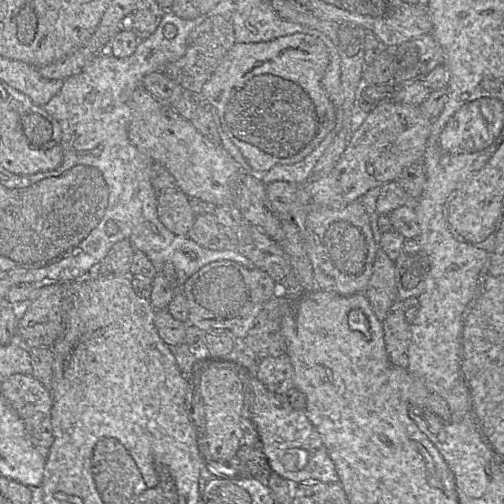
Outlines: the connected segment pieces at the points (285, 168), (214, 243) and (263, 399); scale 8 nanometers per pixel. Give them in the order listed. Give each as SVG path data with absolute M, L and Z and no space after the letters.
M337 121L332 129L316 148L302 161L295 164L275 165L266 172L256 172L256 178L265 185L275 181L303 184L312 176L312 171L329 144L337 134Z
M213 213L197 215L187 236L209 250L233 249L233 241L225 234Z
M248 374L246 388L251 393L251 418L270 470L294 485L302 482L338 483L334 462L304 410L295 410L286 395L272 393L255 376Z

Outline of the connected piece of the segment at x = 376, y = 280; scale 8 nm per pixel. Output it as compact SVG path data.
M379 248L373 264L366 295L373 311L380 321L384 321L390 307L397 300L396 267L383 249Z

